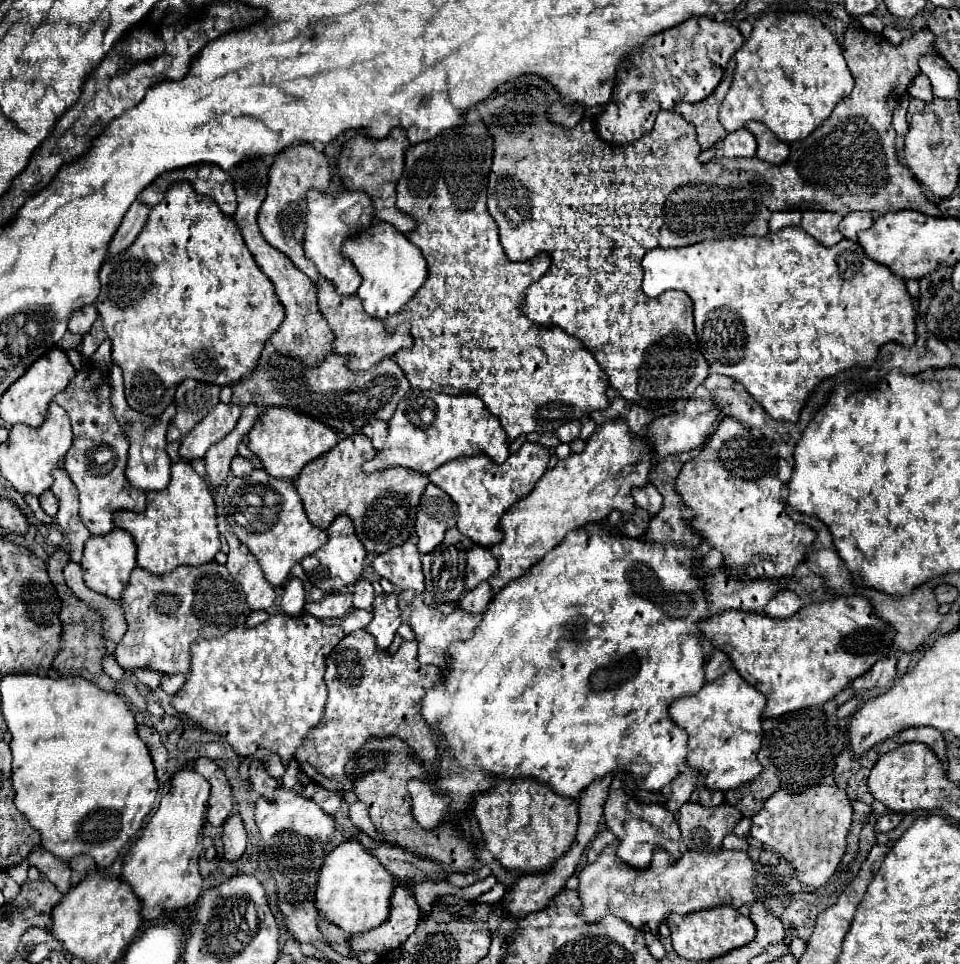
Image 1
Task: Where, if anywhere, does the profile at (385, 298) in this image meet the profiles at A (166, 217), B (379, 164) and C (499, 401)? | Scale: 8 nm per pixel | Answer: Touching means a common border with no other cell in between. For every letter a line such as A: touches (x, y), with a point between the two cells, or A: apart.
A: apart
B: touches (391, 225)
C: touches (425, 279)

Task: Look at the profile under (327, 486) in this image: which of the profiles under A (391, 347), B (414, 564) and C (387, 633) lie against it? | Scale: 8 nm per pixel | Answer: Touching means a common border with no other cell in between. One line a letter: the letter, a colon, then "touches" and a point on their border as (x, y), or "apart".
A: apart
B: touches (395, 546)
C: apart

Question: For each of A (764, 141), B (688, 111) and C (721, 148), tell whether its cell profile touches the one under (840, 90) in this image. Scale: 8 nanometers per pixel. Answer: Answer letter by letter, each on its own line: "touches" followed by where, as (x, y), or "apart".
A: touches (767, 128)
B: touches (725, 96)
C: touches (736, 130)

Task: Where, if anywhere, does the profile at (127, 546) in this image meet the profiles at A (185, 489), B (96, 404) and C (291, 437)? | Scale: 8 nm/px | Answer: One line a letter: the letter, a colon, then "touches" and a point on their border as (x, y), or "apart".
A: touches (133, 542)
B: touches (103, 535)
C: apart

